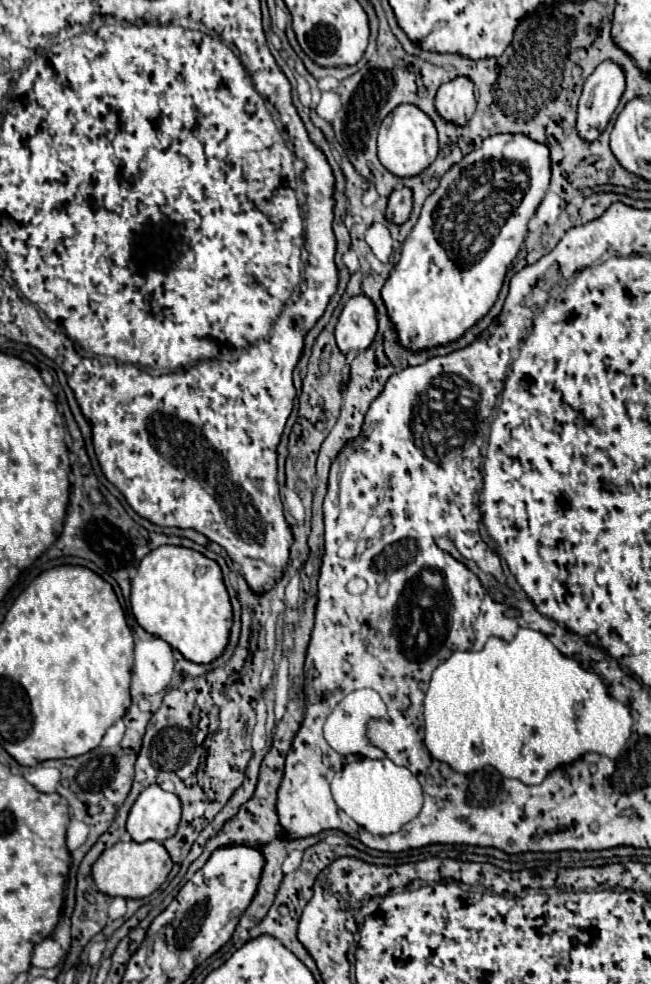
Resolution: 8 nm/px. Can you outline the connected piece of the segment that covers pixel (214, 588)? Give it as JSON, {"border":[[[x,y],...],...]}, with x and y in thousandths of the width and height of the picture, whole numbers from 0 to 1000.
{"border":[[[246,555],[221,565],[200,593],[203,622],[224,642],[255,650],[301,675],[323,675],[344,663],[356,638],[356,616],[341,579],[329,569],[292,557]]]}

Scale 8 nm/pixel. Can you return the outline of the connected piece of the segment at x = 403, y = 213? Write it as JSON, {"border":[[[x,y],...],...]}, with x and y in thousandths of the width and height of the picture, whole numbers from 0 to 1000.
{"border":[[[627,191],[605,193],[599,197],[599,203],[596,203],[593,224],[608,228],[608,230],[618,230],[627,224],[630,213],[633,213],[633,195]]]}

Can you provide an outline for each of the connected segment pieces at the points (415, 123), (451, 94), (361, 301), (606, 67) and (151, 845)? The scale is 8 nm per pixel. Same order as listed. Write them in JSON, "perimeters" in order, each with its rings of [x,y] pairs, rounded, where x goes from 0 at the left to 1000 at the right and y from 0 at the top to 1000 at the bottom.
{"perimeters":[[[[614,106],[605,114],[599,114],[590,120],[581,136],[581,161],[590,167],[590,171],[599,173],[605,179],[614,181],[642,179],[664,167],[664,163],[670,163],[670,157],[673,157],[670,130],[648,112],[642,112],[633,106]]],[[[707,77],[688,85],[679,85],[670,96],[670,112],[679,122],[691,126],[719,126],[725,116],[731,114],[731,100],[728,100],[728,85]]],[[[544,301],[525,313],[516,329],[516,350],[528,360],[559,358],[578,339],[578,313],[562,301]]],[[[937,61],[925,63],[897,83],[888,104],[885,132],[894,142],[916,142],[940,120],[959,93],[959,73]]],[[[237,854],[218,858],[181,856],[154,868],[154,872],[141,880],[141,890],[154,907],[172,913],[184,911],[197,915],[197,913],[224,913],[233,907],[240,907],[255,894],[261,884],[264,884],[264,874],[246,856]]]]}

